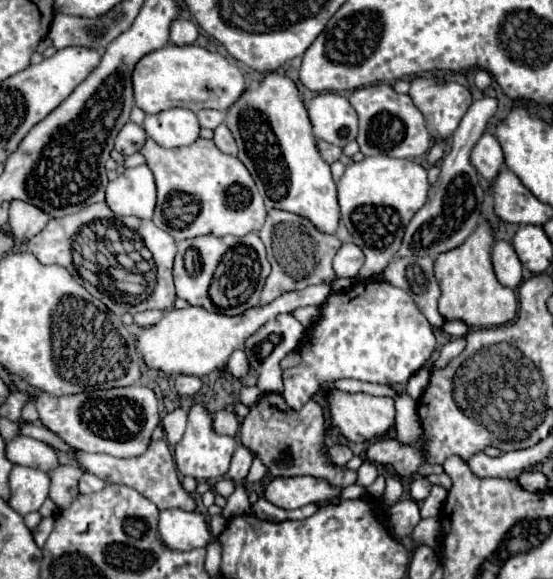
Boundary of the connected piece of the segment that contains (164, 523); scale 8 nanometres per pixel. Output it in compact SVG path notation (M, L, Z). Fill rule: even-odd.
M166 509L160 513L158 539L170 549L196 549L206 547L212 539L206 517L200 511Z

